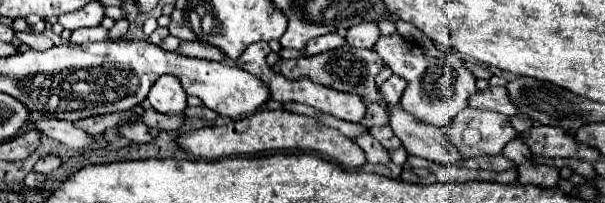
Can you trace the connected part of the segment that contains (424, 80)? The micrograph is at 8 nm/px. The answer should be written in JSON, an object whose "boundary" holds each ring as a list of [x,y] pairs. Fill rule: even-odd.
{"boundary":[[[399,33],[381,37],[375,43],[375,51],[385,61],[385,65],[391,67],[391,71],[395,75],[399,75],[399,77],[403,77],[407,81],[407,89],[405,89],[405,93],[401,97],[403,109],[409,111],[411,115],[415,115],[417,119],[423,119],[425,123],[431,123],[435,127],[447,129],[451,119],[463,107],[467,107],[469,95],[473,95],[477,91],[475,75],[463,65],[463,59],[459,55],[455,55],[455,53],[449,53],[443,59],[433,59],[433,57],[423,53],[419,43],[407,41]]]}

